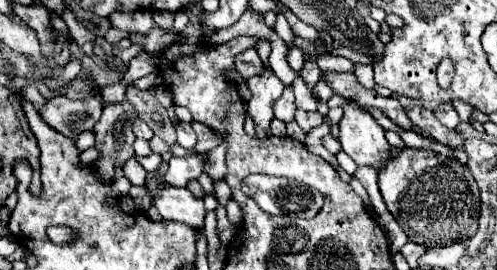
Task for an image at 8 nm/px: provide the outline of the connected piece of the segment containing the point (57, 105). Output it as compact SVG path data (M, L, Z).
M54 96L44 106L38 108L40 118L64 134L66 138L76 138L78 134L92 130L102 114L102 98L92 96L86 100L70 100L66 96Z

